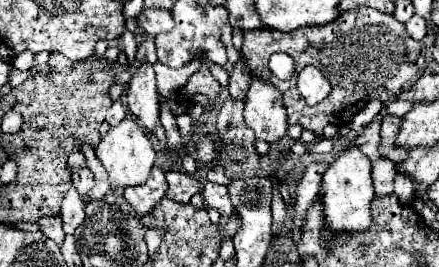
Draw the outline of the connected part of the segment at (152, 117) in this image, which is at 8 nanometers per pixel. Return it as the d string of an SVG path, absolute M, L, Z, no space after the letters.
M144 64L132 76L126 98L140 126L144 126L148 132L154 132L156 124L160 122L160 94L156 90L156 78L152 66Z

